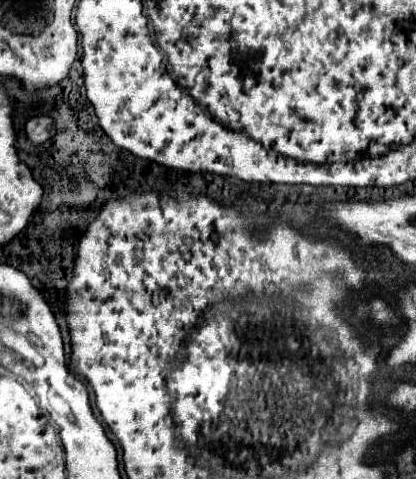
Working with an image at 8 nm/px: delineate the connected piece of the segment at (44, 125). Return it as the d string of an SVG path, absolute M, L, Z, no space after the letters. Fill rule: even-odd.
M35 117L35 119L27 121L25 133L27 133L27 139L29 139L31 143L41 145L41 143L45 143L49 137L55 135L53 119L51 119L51 117Z

